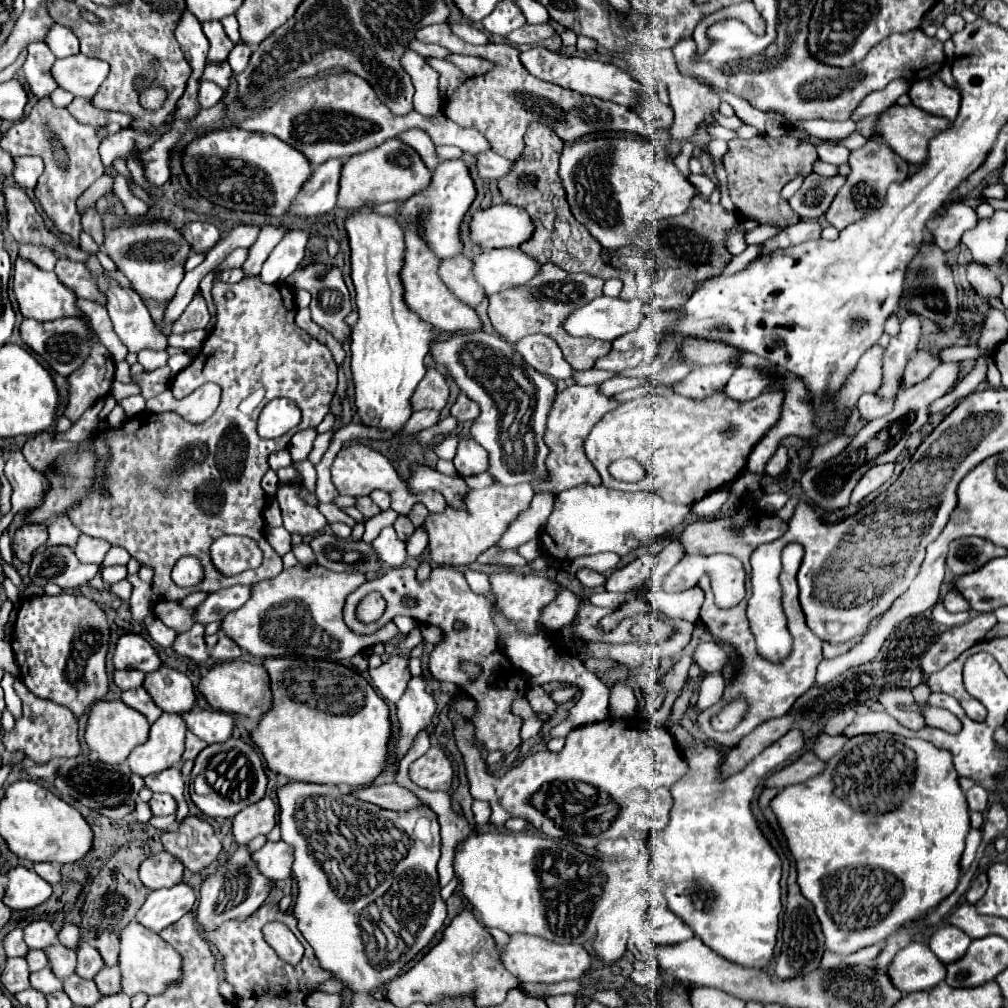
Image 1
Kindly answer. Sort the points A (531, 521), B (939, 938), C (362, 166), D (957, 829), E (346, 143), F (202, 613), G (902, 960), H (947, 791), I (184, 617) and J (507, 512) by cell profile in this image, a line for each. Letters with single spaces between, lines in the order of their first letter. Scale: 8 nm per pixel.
A
B
C
D H
E
F
G
I
J

